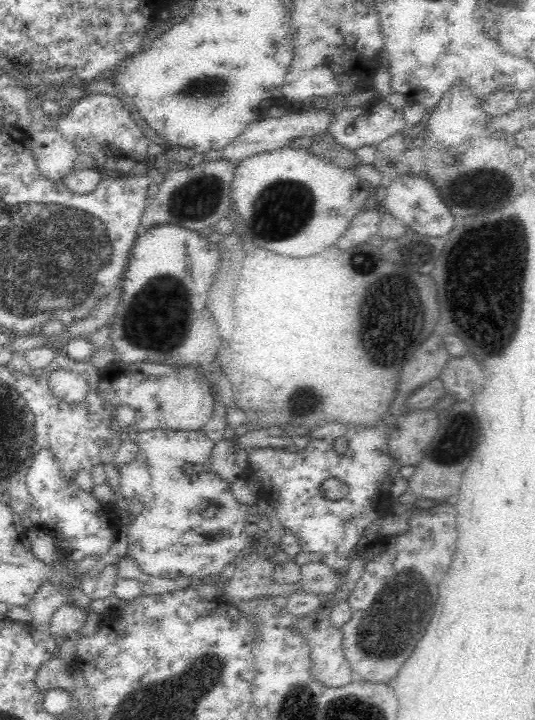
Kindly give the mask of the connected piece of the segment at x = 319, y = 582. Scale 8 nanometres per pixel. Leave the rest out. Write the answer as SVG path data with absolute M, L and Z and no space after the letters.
M310 562L301 567L301 578L290 587L287 592L297 595L302 594L334 594L338 589L337 572L326 564L316 564Z

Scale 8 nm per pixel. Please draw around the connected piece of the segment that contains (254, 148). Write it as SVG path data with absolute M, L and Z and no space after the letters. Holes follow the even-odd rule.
M318 108L306 111L280 111L273 113L266 120L252 121L251 124L236 137L228 146L225 146L216 154L217 157L225 158L227 162L237 165L254 154L260 152L272 152L278 148L284 148L294 144L305 143L308 138L313 138L327 131L333 120L333 114L326 108ZM274 116L274 118L272 118Z

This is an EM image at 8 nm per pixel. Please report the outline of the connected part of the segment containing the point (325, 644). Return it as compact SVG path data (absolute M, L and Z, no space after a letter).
M299 630L311 645L311 676L325 687L338 688L350 684L348 661L343 655L342 631Z

